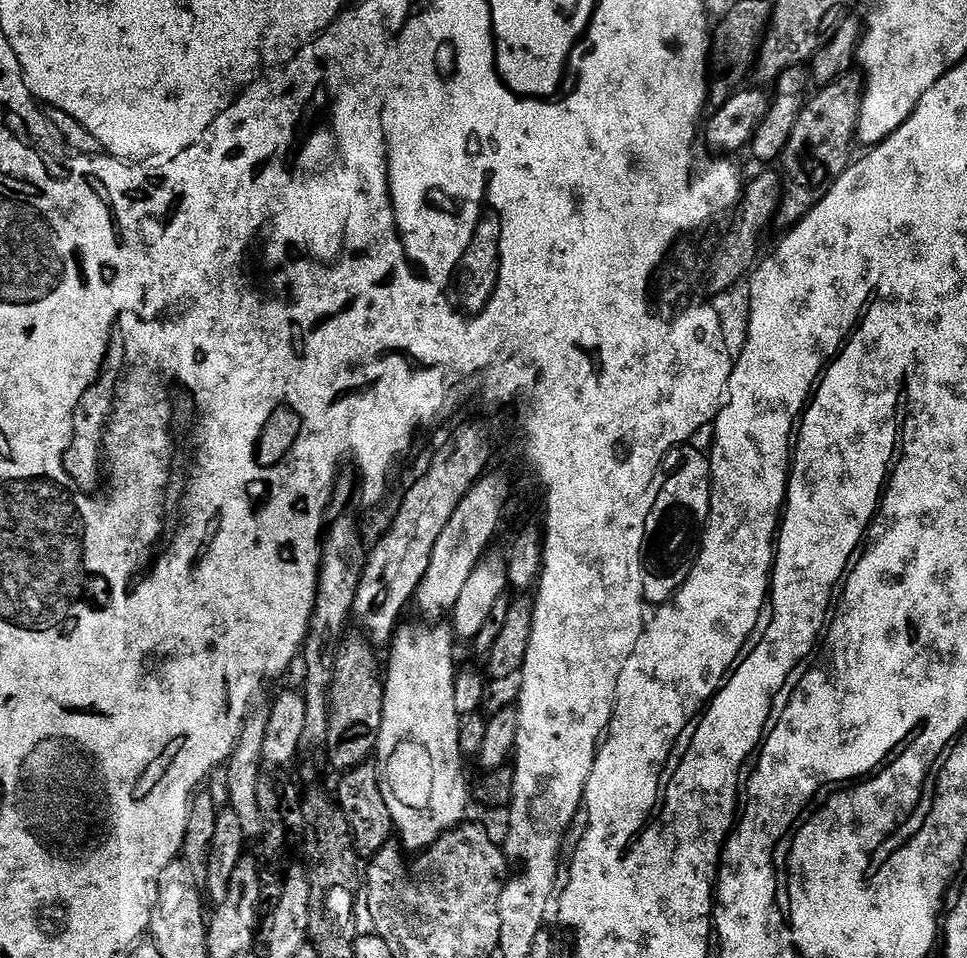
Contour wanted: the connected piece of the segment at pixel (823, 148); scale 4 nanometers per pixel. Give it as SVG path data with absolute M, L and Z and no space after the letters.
M860 74L852 75L842 75L834 82L823 85L817 91L820 93L816 97L813 95L805 103L804 109L800 111L798 122L794 124L794 134L790 134L790 142L786 142L786 150L782 157L784 193L780 199L779 223L795 226L803 216L810 214L810 210L814 210L814 206L818 206L818 202L822 202L822 198L826 198L826 194L834 186L834 182L848 169L849 163L853 159L852 143L855 145L858 140L860 111L864 101L864 78Z

